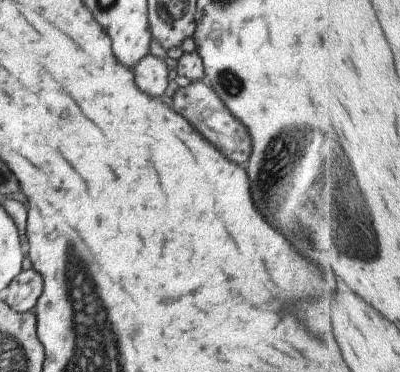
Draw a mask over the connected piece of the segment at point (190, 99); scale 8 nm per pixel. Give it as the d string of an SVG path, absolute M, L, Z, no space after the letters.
M205 80L191 81L186 87L179 87L172 101L173 109L177 113L181 113L181 117L185 117L229 161L241 165L241 163L245 163L249 159L251 141L249 141L245 125L225 107L225 103L223 103L219 95L215 93L215 90Z

